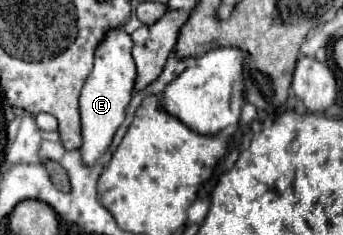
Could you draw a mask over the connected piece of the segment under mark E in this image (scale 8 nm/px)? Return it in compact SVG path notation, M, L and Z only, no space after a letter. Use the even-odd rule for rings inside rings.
M111 28L103 36L103 40L97 44L95 66L85 80L85 86L81 90L81 102L79 102L81 124L83 124L83 146L79 150L83 154L83 162L87 166L93 166L99 160L99 156L111 144L115 130L125 120L125 110L131 102L135 78L137 78L131 48L133 48L133 40L123 28Z

